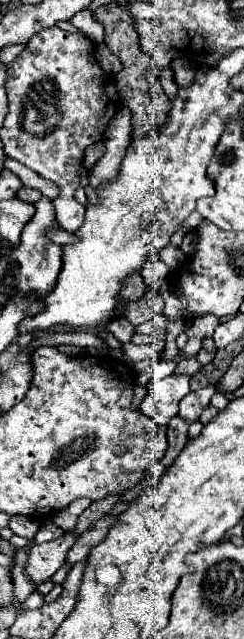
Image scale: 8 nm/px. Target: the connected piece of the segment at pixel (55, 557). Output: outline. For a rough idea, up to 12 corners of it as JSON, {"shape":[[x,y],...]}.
{"shape":[[77,536],[29,550],[25,576],[35,584],[51,580]]}

